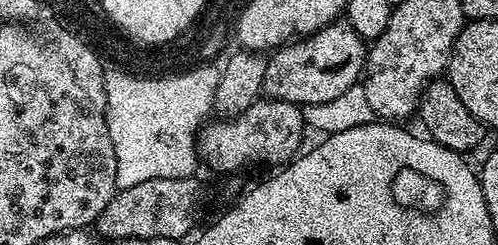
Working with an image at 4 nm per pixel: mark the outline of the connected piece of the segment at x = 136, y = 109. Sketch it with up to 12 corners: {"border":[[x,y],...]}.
{"border":[[219,69],[110,76],[119,188],[191,178]]}

